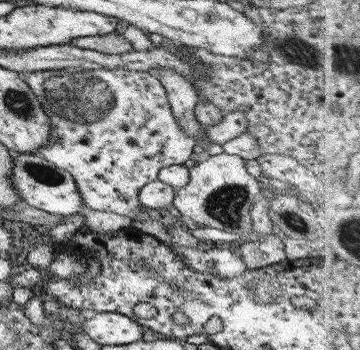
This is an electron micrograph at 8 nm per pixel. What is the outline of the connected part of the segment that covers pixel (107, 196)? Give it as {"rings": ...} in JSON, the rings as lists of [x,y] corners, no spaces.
{"rings":[[[67,67],[62,69],[38,70],[28,72],[24,79],[26,85],[31,89],[34,97],[40,103],[43,112],[47,115],[49,121],[49,144],[39,147],[37,153],[45,159],[46,162],[65,170],[76,184],[76,190],[80,194],[82,204],[86,209],[112,212],[136,221],[136,216],[139,216],[143,207],[137,199],[139,190],[146,184],[156,180],[158,171],[162,167],[168,165],[183,165],[185,161],[192,155],[192,152],[197,151],[197,141],[194,137],[186,135],[185,131],[177,124],[177,119],[172,115],[165,89],[161,86],[157,77],[150,75],[145,71],[127,70],[126,68],[116,68],[107,70],[106,68],[85,68],[85,67]]]}

